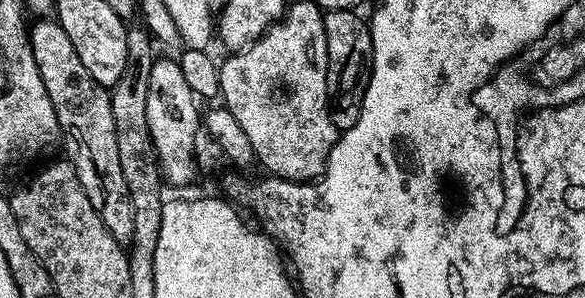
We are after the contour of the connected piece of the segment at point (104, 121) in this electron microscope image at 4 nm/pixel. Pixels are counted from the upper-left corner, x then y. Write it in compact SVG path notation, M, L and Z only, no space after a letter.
M33 21L36 22L31 22L28 42L34 51L34 63L38 63L38 75L42 75L42 83L46 83L46 95L50 95L50 103L54 103L54 115L60 124L63 152L68 152L65 154L78 175L78 183L82 183L86 199L94 203L94 211L98 211L102 223L106 223L106 231L110 231L116 241L131 242L134 235L134 203L130 203L130 191L122 176L122 163L118 160L118 135L114 135L114 111L109 90L99 85L94 75L90 75L90 71L86 71L82 59L78 59L78 51L74 51L74 43L70 43L70 38L66 36L66 31L62 31L59 21Z

